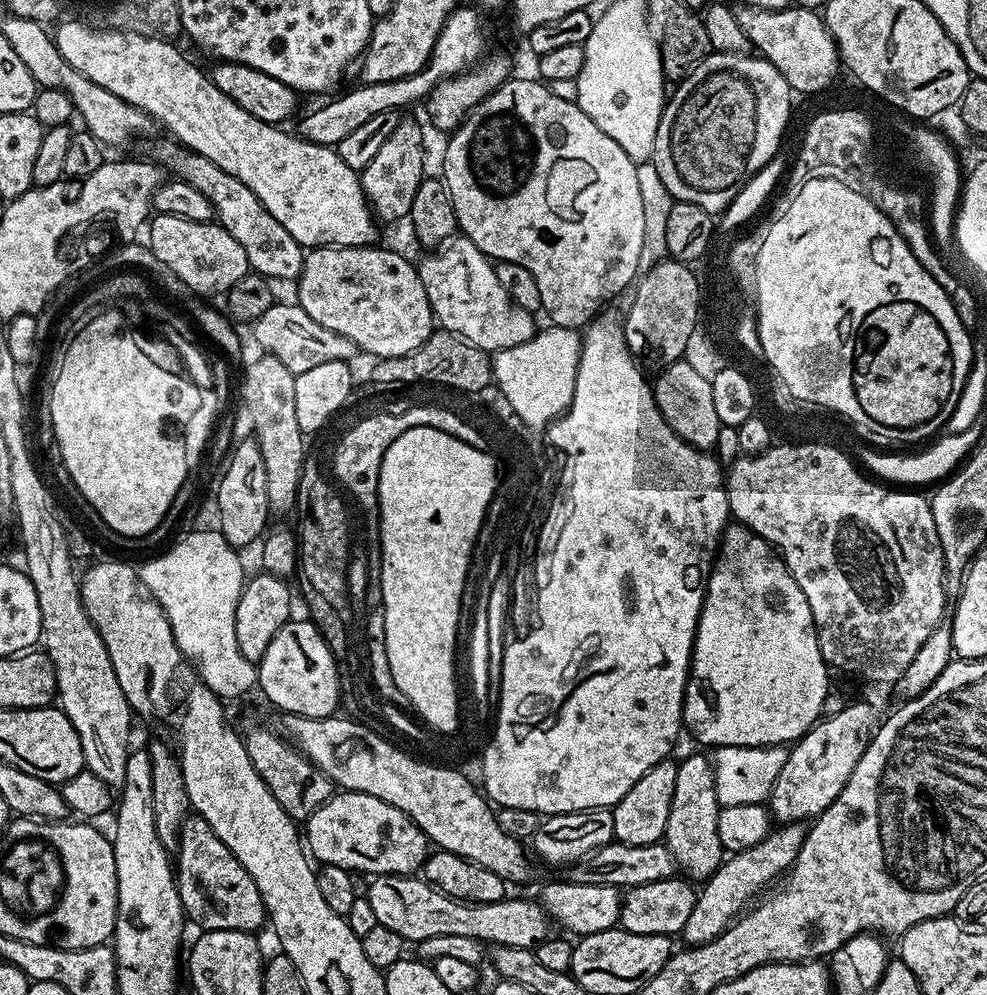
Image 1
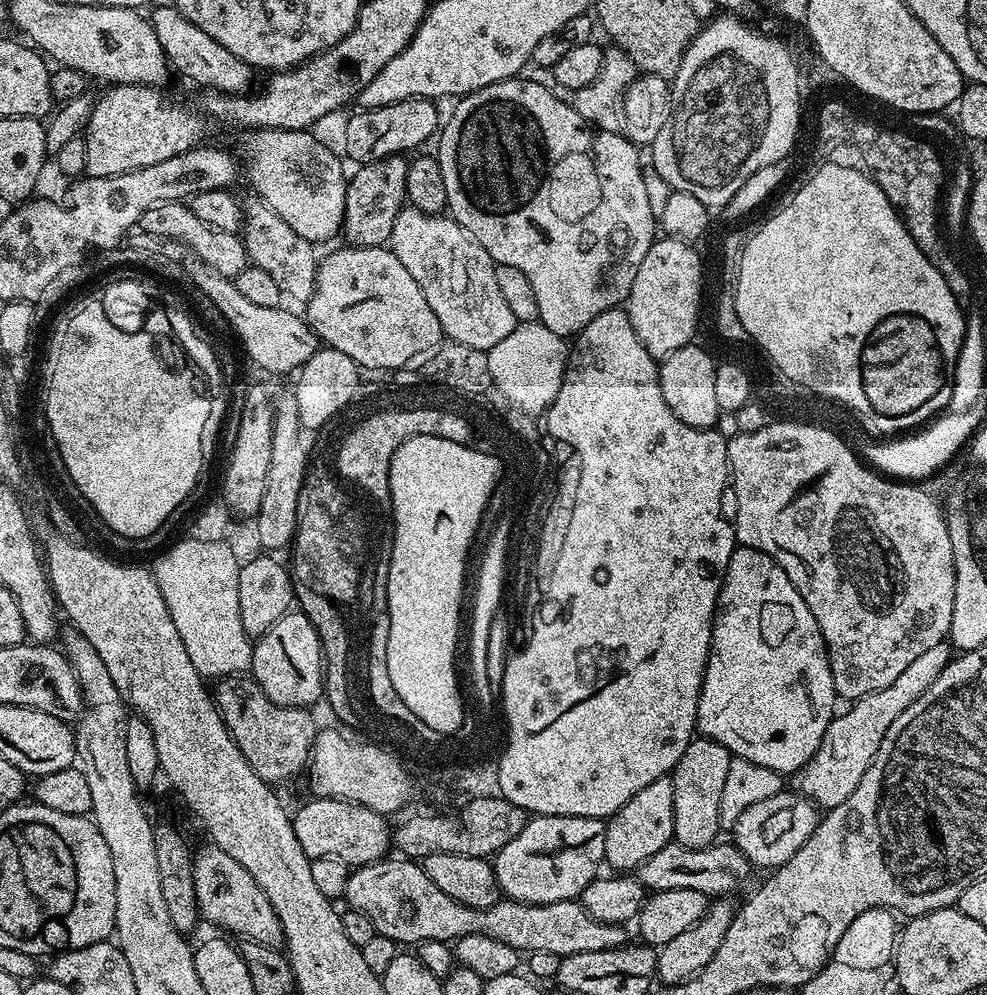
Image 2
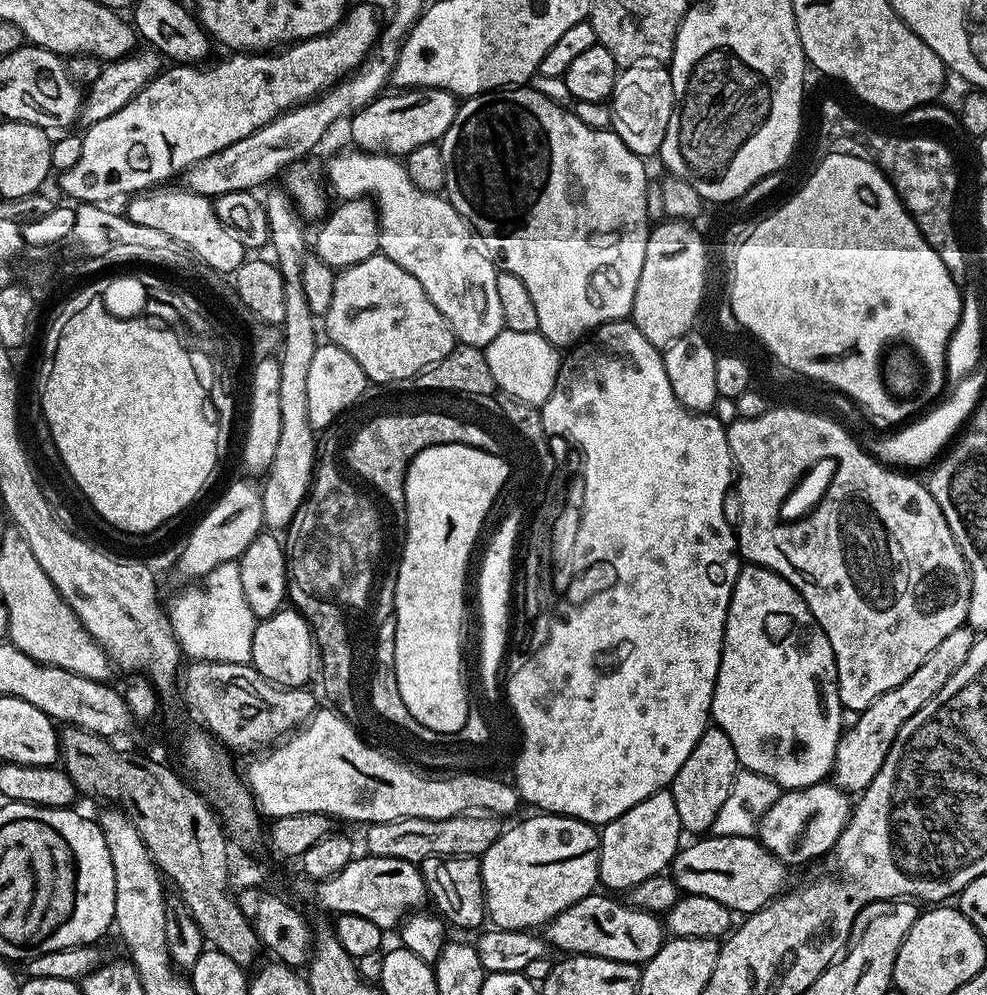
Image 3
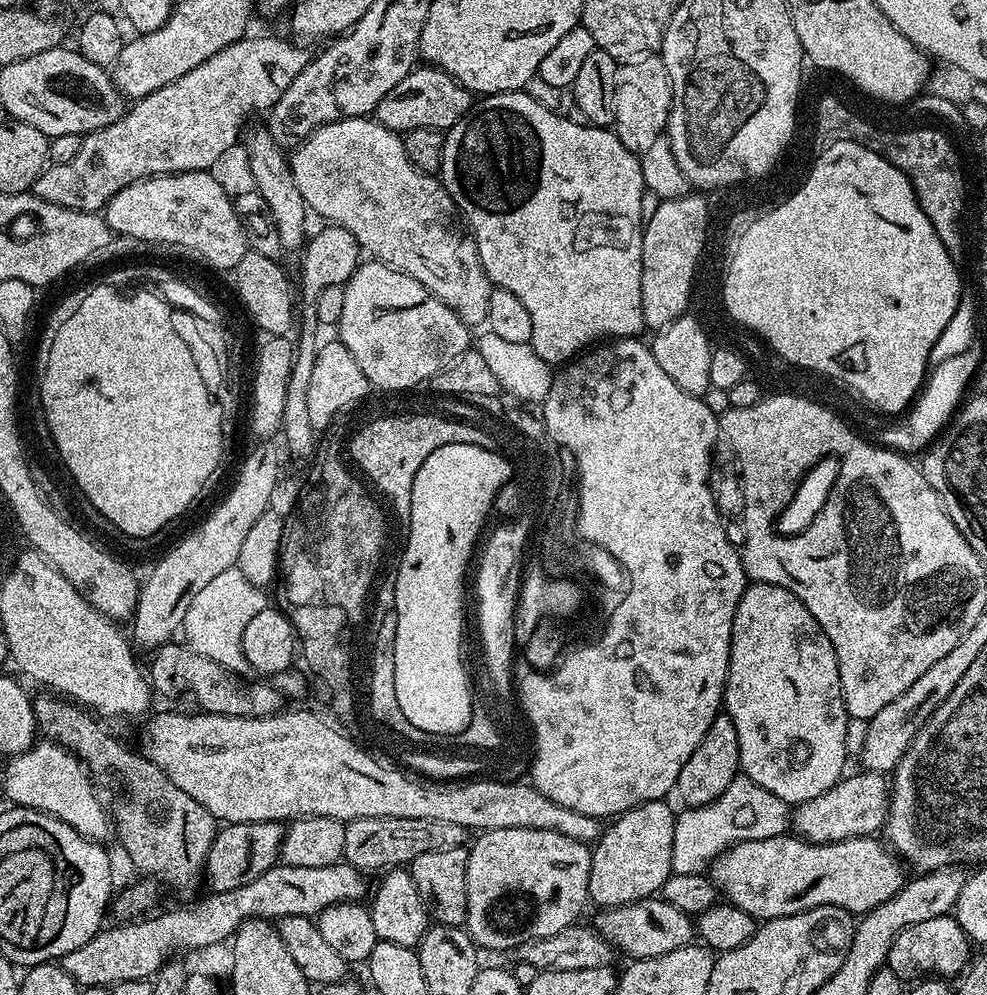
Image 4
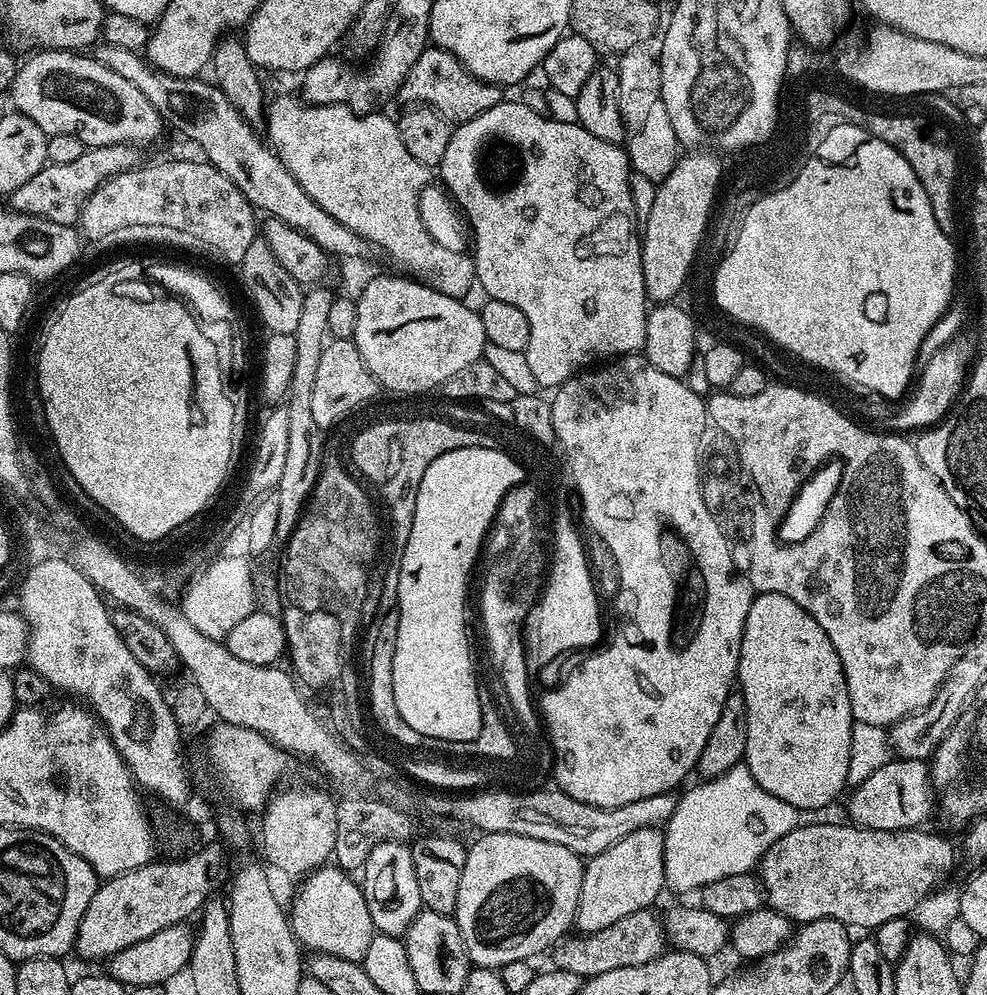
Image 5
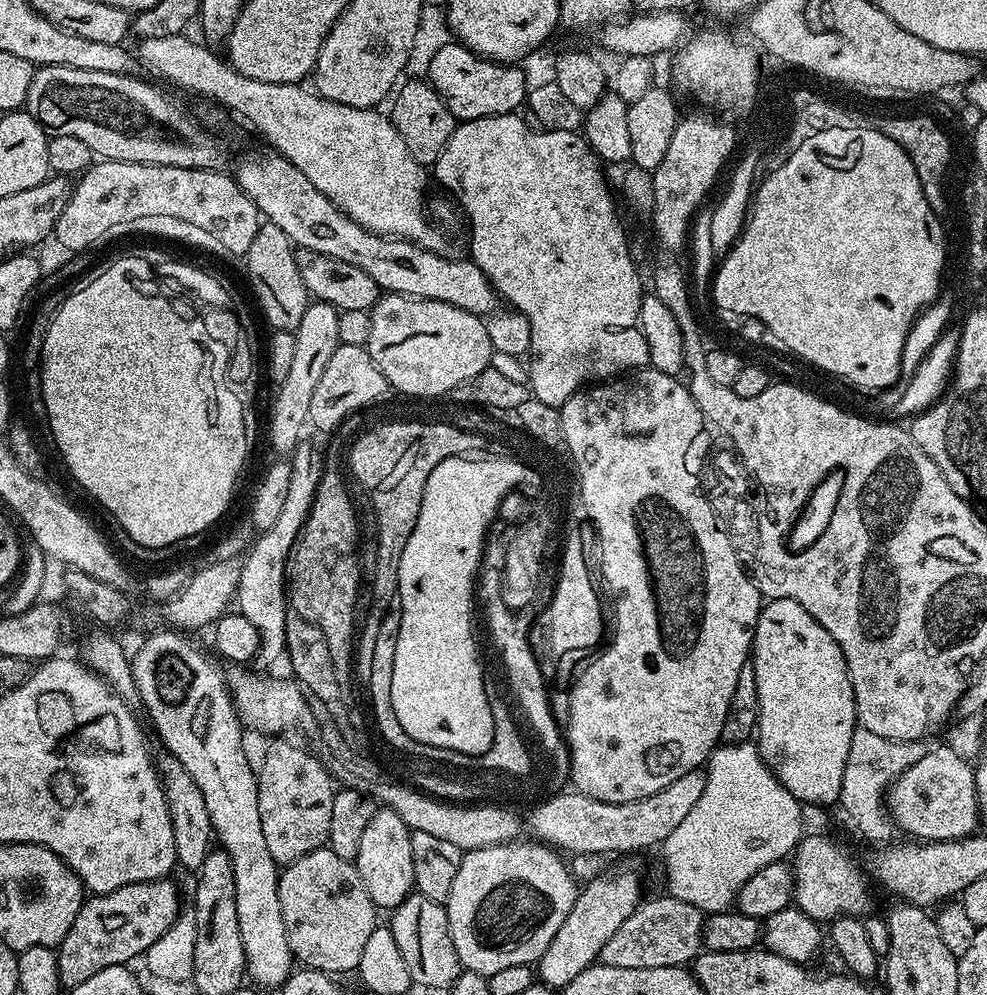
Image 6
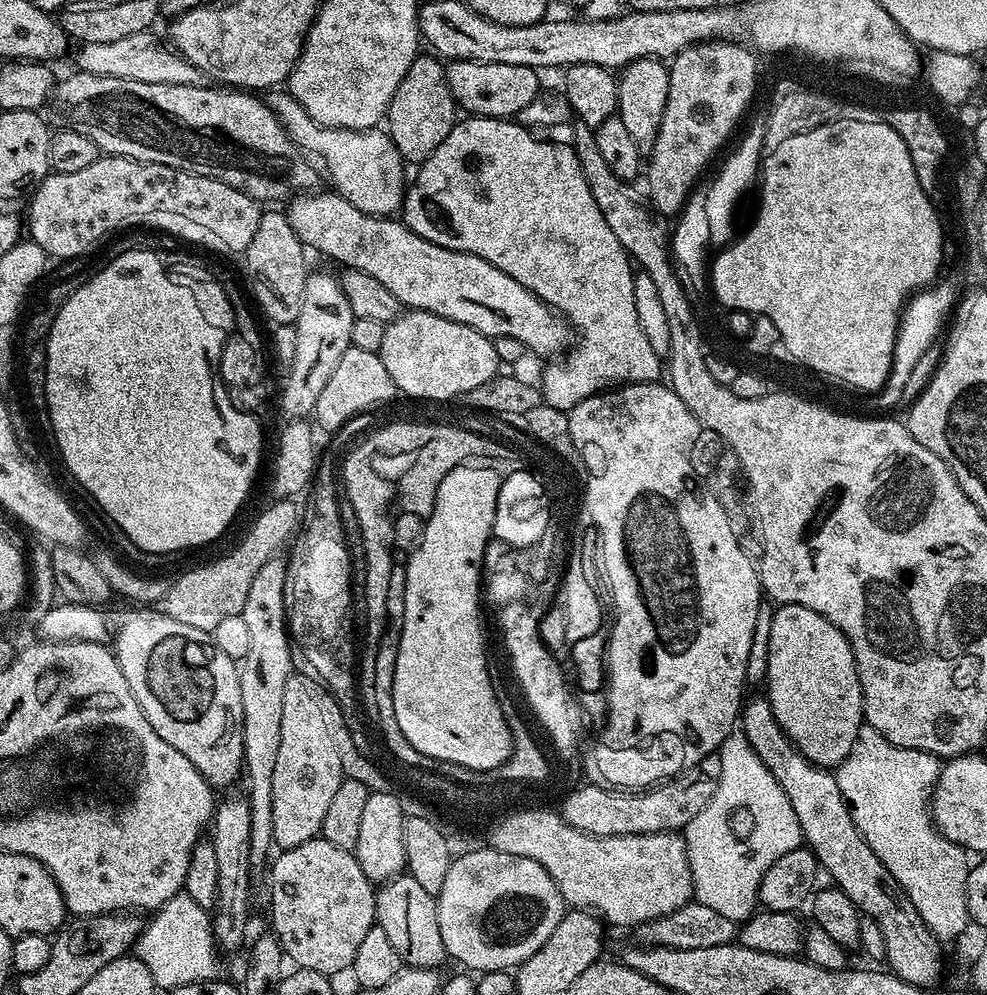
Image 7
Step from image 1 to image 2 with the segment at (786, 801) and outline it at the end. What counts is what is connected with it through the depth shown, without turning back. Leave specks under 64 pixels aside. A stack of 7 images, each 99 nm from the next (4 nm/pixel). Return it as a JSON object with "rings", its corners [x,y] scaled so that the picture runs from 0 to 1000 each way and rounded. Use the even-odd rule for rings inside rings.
{"rings":[[[953,645],[942,649],[942,653],[926,661],[926,665],[922,665],[922,669],[918,669],[918,673],[914,673],[914,677],[910,677],[902,689],[893,695],[877,697],[860,711],[863,712],[860,716],[852,715],[844,720],[825,762],[821,762],[821,766],[817,766],[817,770],[805,777],[805,795],[822,804],[831,814],[853,810],[853,806],[865,798],[869,786],[873,786],[877,774],[881,774],[881,766],[886,766],[886,758],[890,758],[890,750],[894,750],[894,742],[898,734],[902,734],[906,722],[910,722],[918,710],[927,706],[949,683],[966,661],[967,651],[964,646]]]}

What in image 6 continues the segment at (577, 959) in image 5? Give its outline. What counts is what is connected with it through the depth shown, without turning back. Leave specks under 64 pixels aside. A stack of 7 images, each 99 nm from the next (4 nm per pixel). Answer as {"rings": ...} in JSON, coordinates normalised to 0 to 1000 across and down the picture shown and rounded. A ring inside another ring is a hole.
{"rings":[[[676,898],[653,904],[626,931],[626,936],[610,951],[607,968],[614,971],[630,971],[634,975],[655,975],[663,971],[697,971],[711,956],[713,947],[714,918],[707,916],[699,907]]]}

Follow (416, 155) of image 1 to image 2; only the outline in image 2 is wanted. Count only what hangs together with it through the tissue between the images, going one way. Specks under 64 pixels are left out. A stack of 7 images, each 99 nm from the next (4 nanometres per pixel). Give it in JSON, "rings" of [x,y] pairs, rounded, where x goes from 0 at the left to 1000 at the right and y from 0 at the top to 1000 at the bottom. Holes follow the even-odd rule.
{"rings":[[[408,156],[393,157],[378,165],[371,165],[360,170],[361,174],[353,177],[351,191],[351,211],[349,212],[349,227],[347,237],[359,249],[387,249],[397,240],[399,223],[406,209],[411,205],[411,173],[413,161]]]}

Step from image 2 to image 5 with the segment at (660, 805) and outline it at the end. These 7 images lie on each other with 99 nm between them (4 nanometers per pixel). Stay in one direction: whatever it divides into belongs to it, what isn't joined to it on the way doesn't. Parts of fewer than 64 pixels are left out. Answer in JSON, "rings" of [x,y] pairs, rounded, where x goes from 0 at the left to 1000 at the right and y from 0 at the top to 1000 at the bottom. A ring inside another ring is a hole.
{"rings":[[[668,831],[651,832],[650,834],[642,834],[640,838],[634,838],[634,842],[630,842],[630,846],[622,846],[622,850],[618,850],[618,854],[610,854],[610,858],[599,861],[592,869],[592,881],[590,882],[590,894],[586,898],[586,915],[584,916],[583,932],[589,938],[605,937],[606,935],[614,935],[614,931],[622,931],[622,927],[626,927],[626,923],[634,923],[643,917],[651,917],[662,912],[661,908],[669,901],[669,895],[674,895],[673,887],[673,838]]]}

